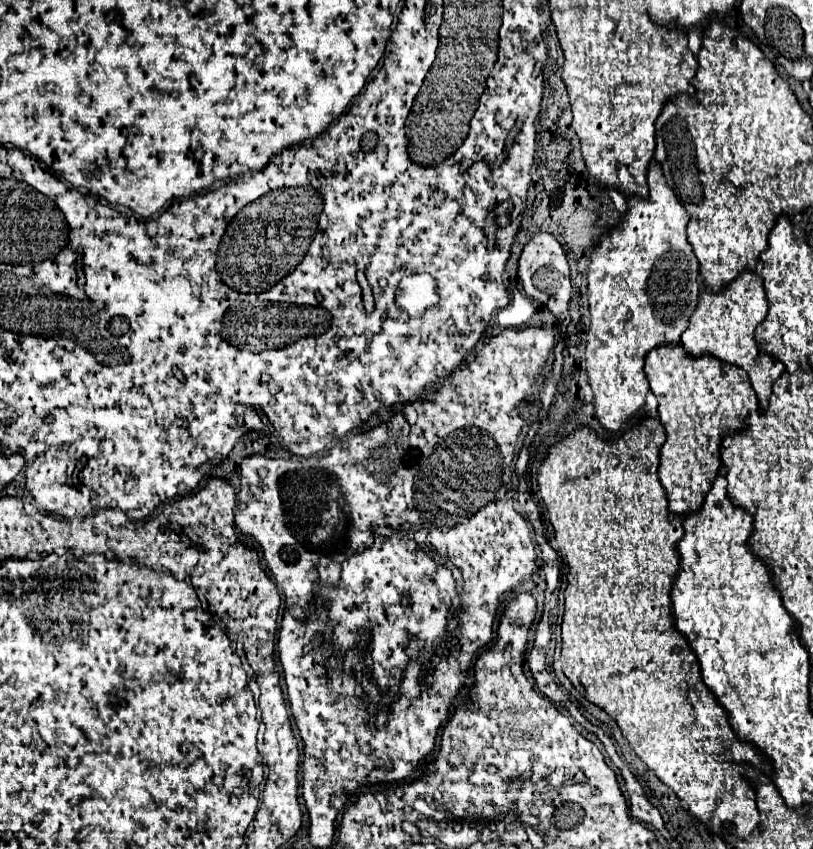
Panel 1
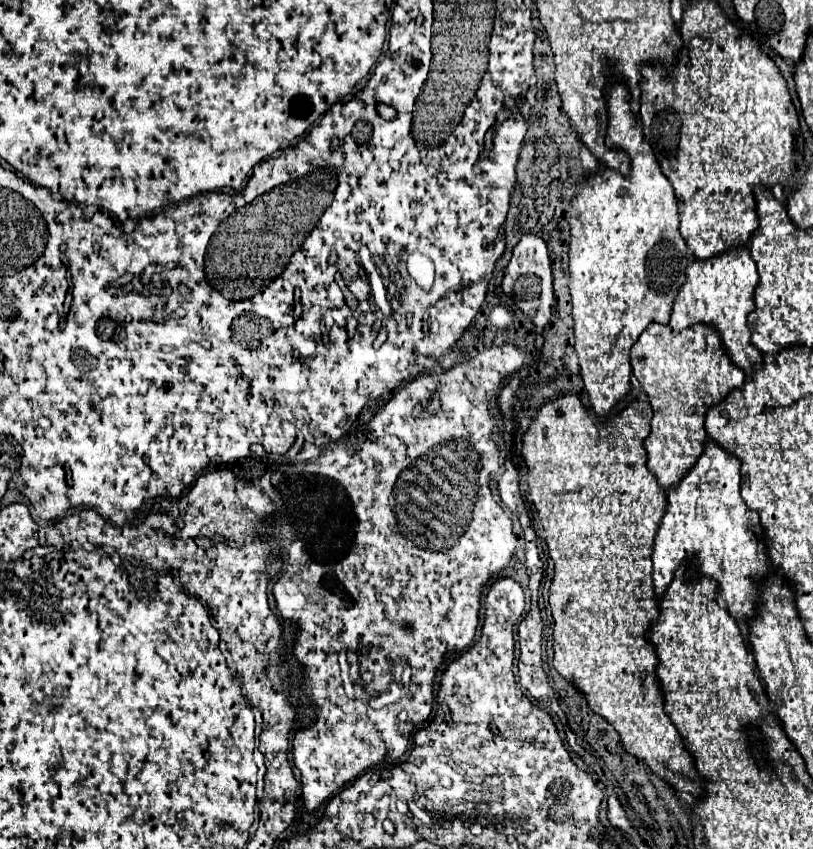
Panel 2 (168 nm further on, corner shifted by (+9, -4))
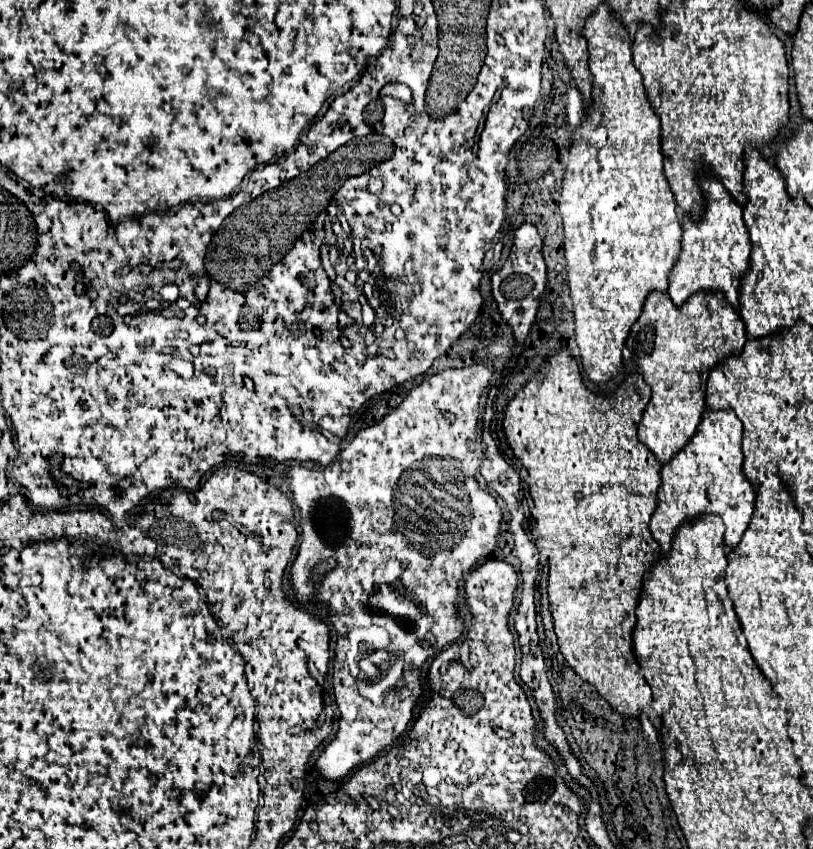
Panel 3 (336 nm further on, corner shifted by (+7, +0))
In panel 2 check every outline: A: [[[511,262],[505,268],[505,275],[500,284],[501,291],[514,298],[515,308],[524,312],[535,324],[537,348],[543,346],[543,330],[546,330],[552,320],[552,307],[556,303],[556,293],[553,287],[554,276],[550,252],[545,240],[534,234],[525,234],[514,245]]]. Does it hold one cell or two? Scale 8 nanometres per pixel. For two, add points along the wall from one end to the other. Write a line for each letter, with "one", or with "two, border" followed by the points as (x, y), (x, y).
A: one

